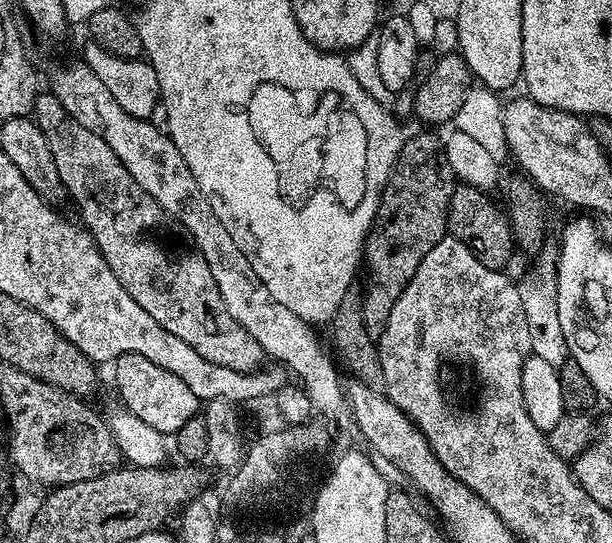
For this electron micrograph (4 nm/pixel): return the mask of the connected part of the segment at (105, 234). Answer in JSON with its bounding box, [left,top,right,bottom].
[31,93,267,373]

